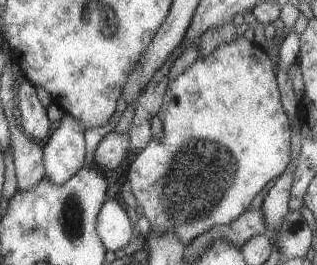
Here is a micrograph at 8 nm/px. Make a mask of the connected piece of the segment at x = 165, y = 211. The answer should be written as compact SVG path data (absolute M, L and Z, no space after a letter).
M241 32L230 42L221 43L212 54L204 58L196 58L182 74L174 80L167 81L158 115L162 122L162 137L158 140L150 139L144 149L141 149L130 158L130 161L128 161L128 180L139 215L146 217L149 229L153 232L172 230L179 237L179 242L188 243L209 227L216 224L227 224L237 218L242 212L246 211L249 203L253 201L253 197L262 191L262 187L268 181L280 177L285 171L284 167L289 165L288 155L291 155L291 145L288 143L288 137L292 135L292 131L288 131L288 118L284 113L284 109L282 109L282 105L280 105L272 63L268 59L268 54L264 53L264 49L258 47L254 42L249 43L246 41Z

